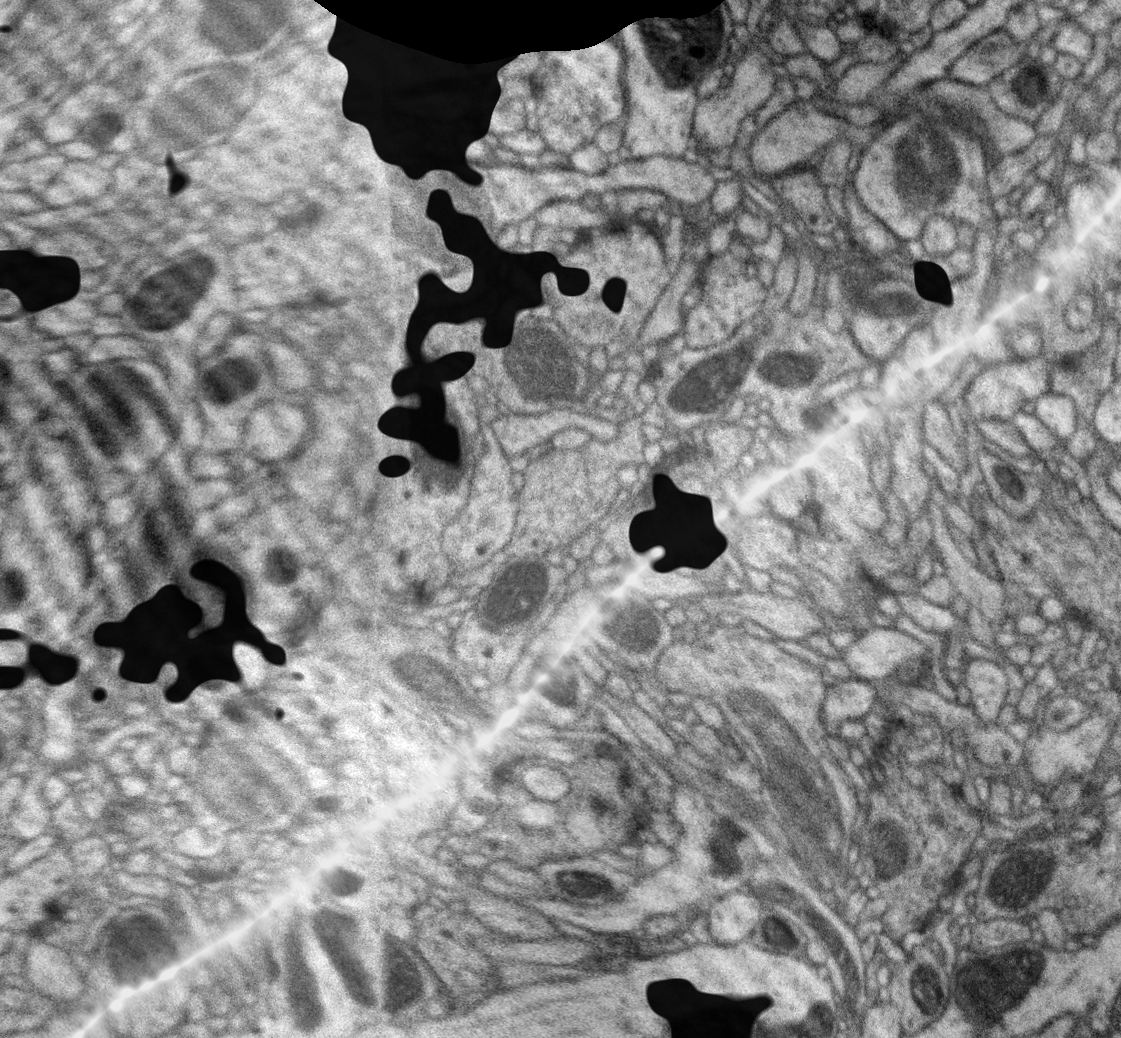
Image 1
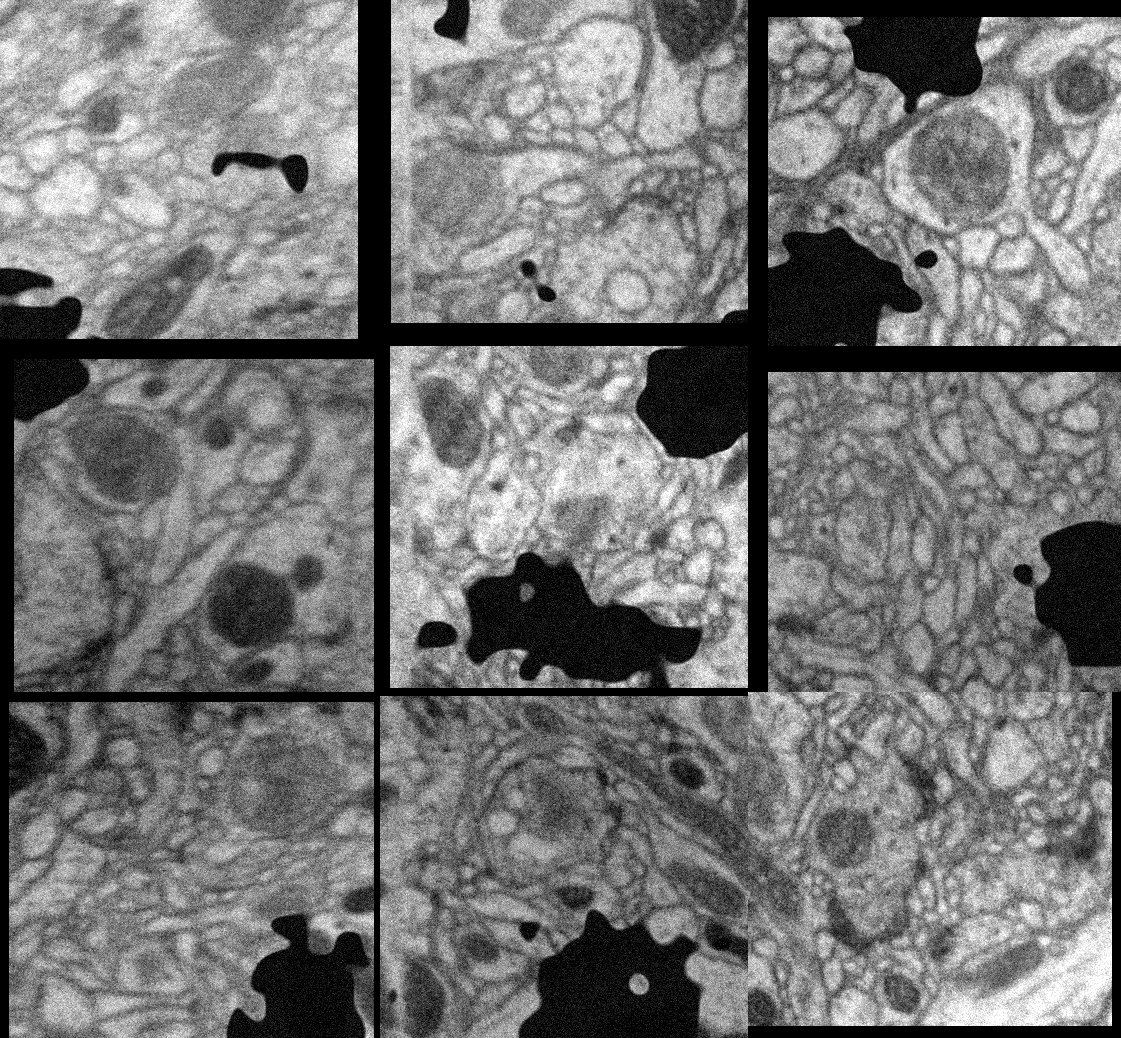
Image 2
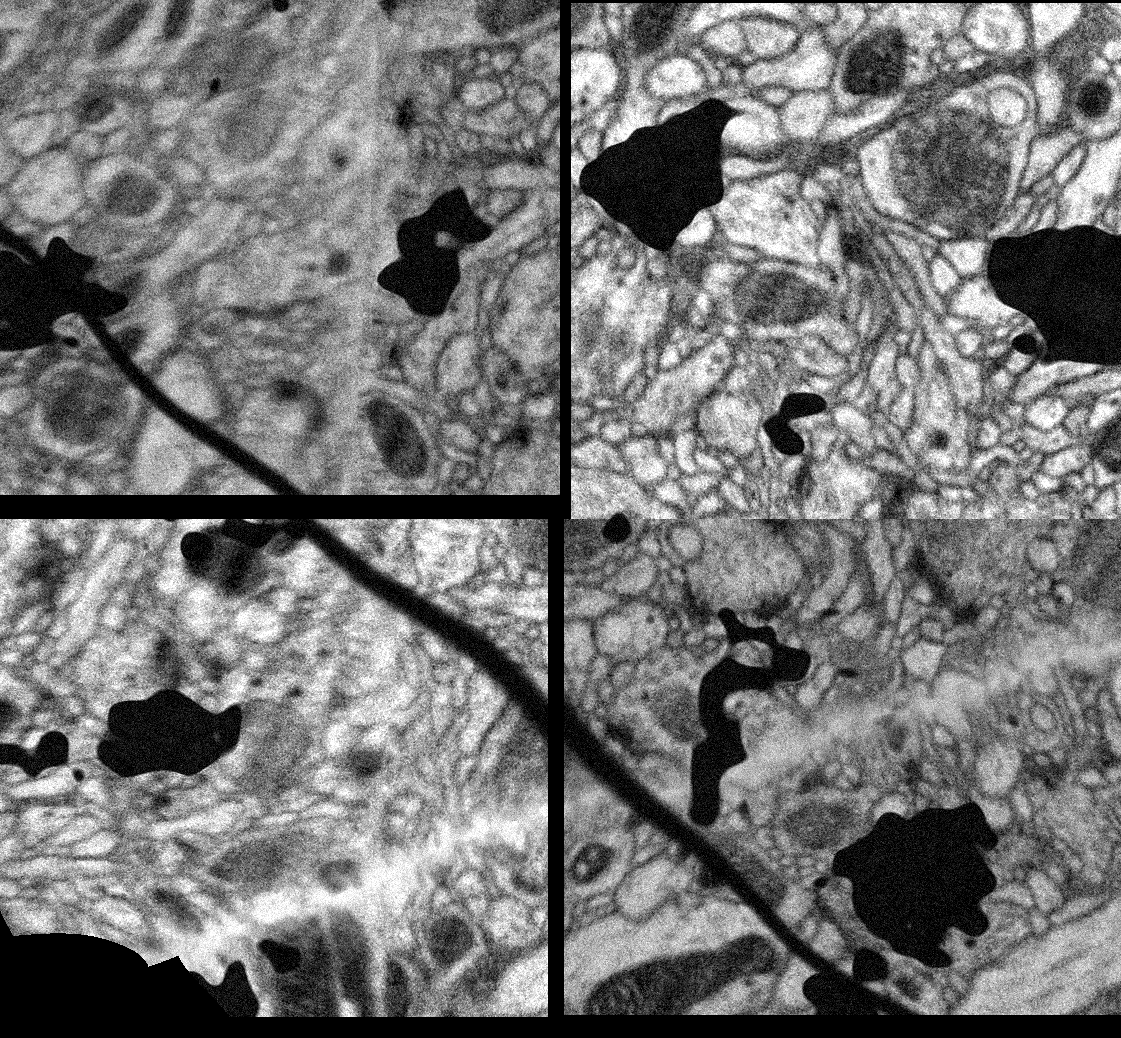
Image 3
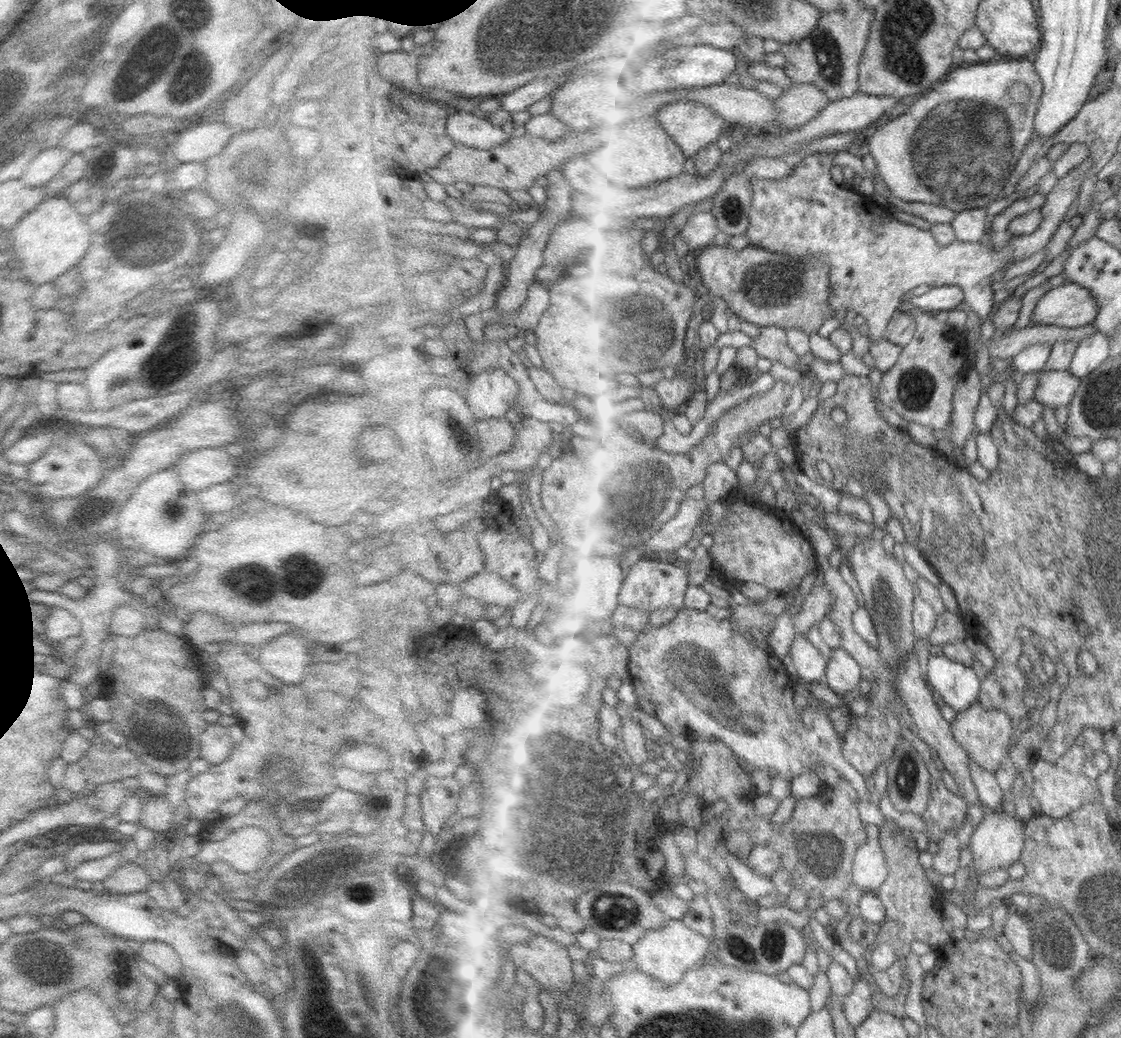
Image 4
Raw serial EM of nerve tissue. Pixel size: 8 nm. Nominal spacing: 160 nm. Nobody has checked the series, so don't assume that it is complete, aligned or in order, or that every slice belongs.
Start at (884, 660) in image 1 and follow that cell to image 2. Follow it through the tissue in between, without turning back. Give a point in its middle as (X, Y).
(846, 691)

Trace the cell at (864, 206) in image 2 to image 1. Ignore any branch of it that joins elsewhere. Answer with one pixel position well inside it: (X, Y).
(803, 191)

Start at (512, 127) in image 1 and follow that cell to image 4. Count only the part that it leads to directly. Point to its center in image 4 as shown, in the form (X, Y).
(467, 130)

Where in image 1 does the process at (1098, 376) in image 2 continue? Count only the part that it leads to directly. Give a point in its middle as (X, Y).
(998, 393)

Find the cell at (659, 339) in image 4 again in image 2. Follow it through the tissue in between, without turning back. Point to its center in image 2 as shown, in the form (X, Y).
(647, 237)

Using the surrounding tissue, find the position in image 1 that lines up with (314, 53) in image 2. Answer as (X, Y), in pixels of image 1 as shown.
(312, 59)

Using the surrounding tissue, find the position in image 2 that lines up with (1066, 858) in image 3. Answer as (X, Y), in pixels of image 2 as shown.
(1049, 879)

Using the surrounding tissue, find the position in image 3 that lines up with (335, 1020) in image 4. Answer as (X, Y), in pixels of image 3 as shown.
(330, 996)

